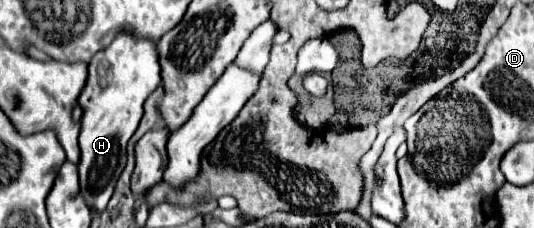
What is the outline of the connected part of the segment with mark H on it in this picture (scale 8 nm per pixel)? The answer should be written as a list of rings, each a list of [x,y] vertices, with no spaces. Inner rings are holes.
[[[119,32],[111,46],[97,52],[89,62],[89,78],[79,96],[83,108],[81,118],[81,164],[79,182],[81,194],[87,198],[87,206],[95,212],[103,212],[115,182],[125,168],[127,142],[135,134],[143,116],[143,104],[147,96],[161,84],[161,66],[157,62],[157,40],[137,38],[131,32]]]

